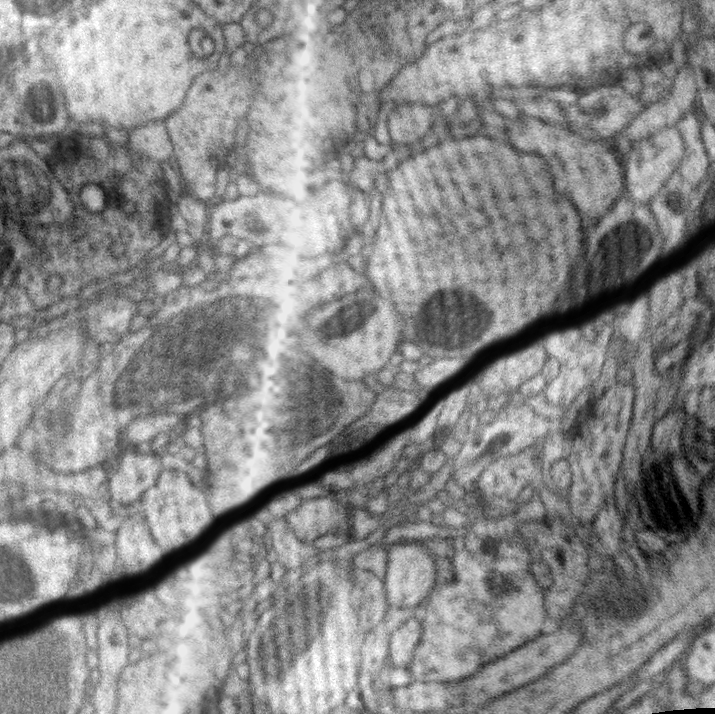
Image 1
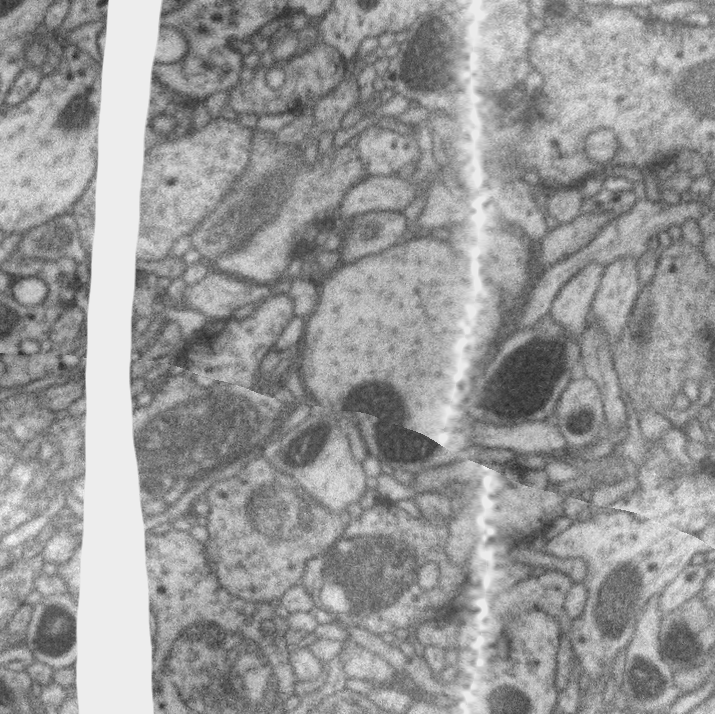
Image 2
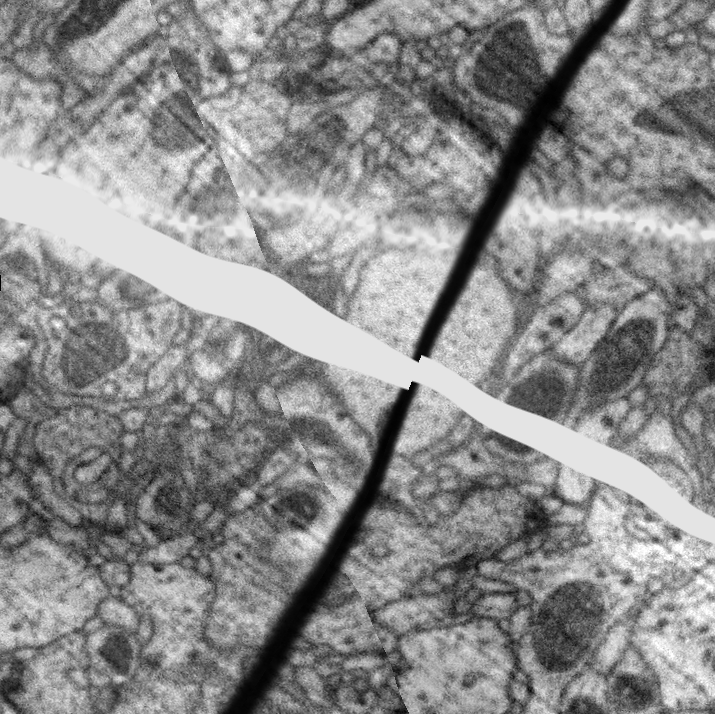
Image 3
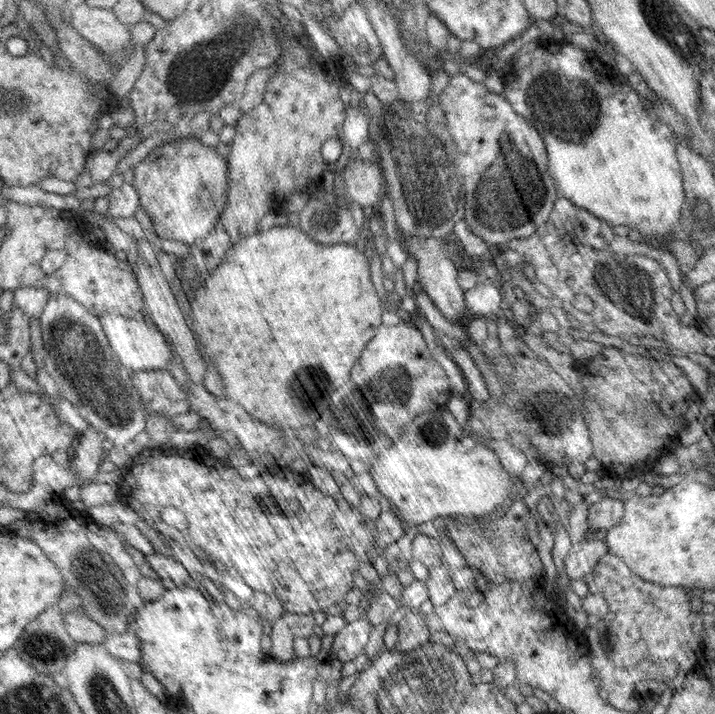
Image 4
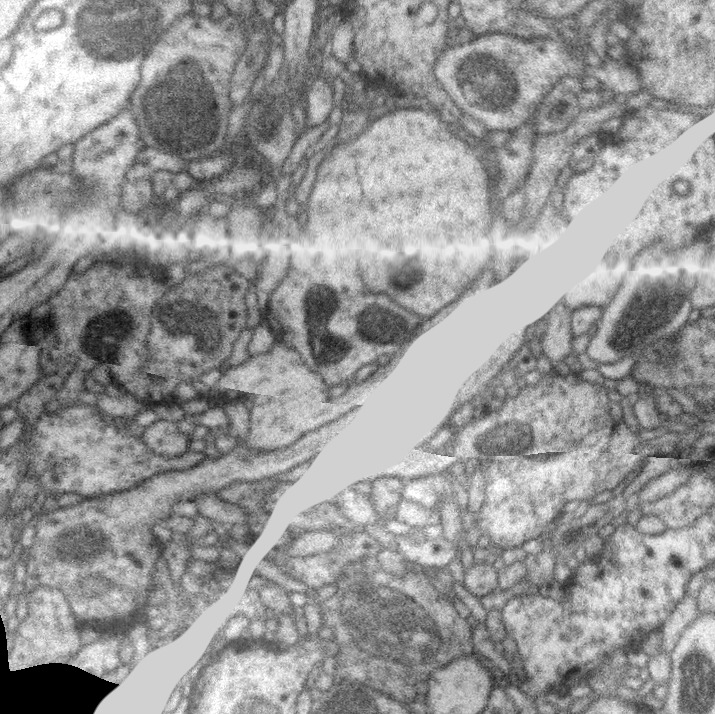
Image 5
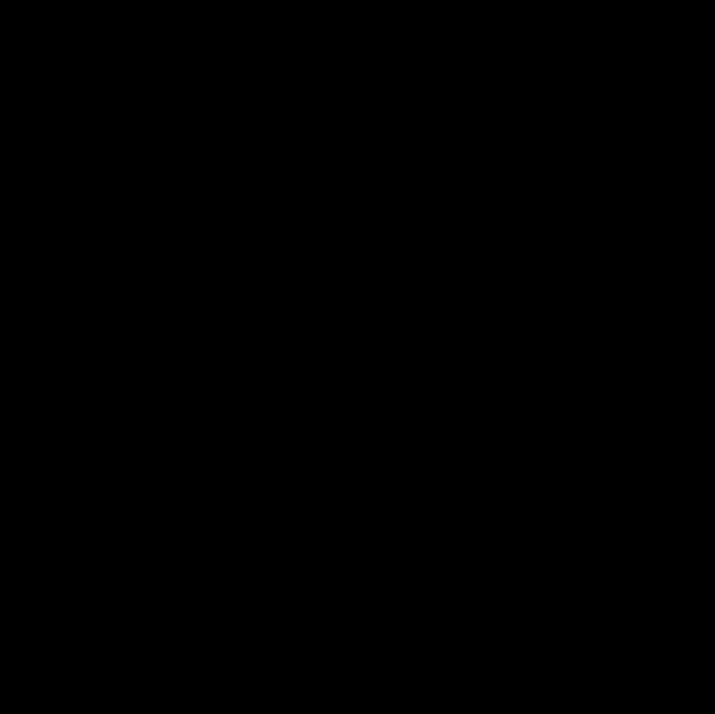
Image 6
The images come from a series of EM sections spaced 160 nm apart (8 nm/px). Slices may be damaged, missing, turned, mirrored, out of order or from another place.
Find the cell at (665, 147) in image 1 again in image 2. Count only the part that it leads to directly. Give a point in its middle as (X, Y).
(570, 309)

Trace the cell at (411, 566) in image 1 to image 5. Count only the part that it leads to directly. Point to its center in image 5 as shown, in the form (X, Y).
(456, 694)

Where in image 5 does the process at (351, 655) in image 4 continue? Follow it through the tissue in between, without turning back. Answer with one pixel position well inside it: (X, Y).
(480, 579)

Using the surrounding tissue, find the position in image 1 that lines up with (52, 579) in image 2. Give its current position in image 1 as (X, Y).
(125, 522)

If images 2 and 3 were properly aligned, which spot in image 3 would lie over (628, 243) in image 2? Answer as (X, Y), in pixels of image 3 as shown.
(666, 258)

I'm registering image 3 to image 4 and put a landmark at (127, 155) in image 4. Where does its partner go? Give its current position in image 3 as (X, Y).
(562, 162)

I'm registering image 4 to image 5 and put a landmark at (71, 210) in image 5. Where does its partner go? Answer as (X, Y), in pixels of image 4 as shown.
(608, 297)

